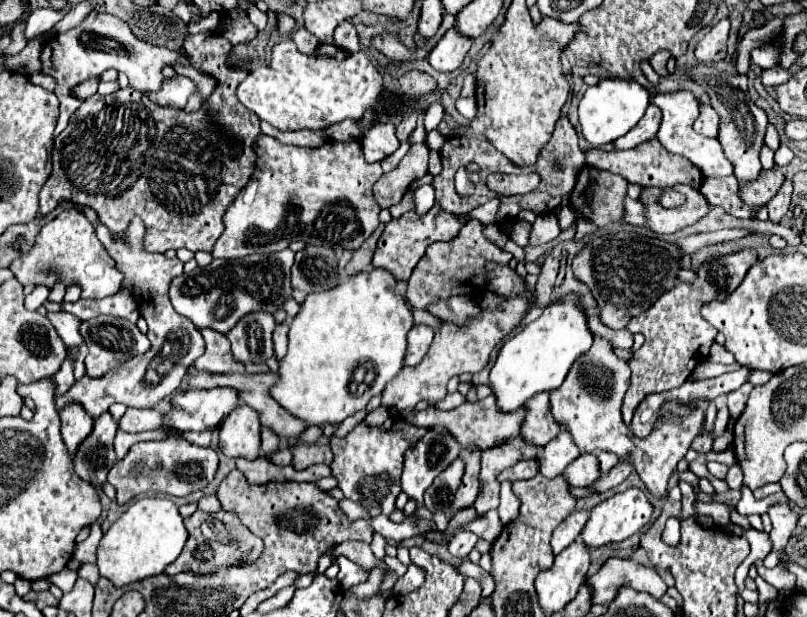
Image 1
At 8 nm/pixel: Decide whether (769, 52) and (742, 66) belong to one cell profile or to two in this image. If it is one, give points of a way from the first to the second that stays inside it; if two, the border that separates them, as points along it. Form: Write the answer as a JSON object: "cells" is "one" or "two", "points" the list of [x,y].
{"cells":"two","points":[[752,64],[752,61],[750,61],[750,51],[752,49],[758,49],[764,43],[779,39]]}

